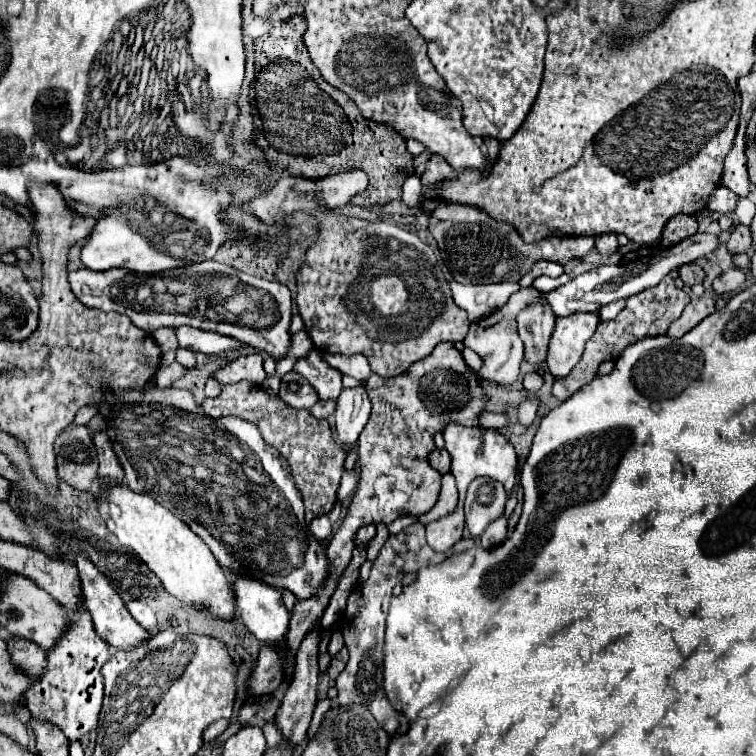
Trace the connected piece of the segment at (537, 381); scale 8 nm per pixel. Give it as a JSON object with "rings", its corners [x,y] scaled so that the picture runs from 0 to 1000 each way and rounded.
{"rings":[[[697,493],[694,496],[694,501],[692,501],[692,517],[697,517],[697,520],[710,520],[713,515],[716,515],[716,509],[718,509],[718,499],[713,496],[713,493]]]}

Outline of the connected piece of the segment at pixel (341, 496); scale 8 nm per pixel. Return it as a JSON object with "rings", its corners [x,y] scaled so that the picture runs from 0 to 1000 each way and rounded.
{"rings":[[[470,620],[464,623],[454,623],[454,631],[451,631],[451,642],[448,642],[448,649],[446,649],[446,660],[448,663],[456,663],[472,644],[472,628],[470,628]]]}

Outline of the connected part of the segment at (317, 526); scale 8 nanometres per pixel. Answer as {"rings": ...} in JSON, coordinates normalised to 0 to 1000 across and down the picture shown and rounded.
{"rings":[[[433,681],[414,687],[411,694],[409,694],[409,700],[411,700],[414,708],[417,708],[419,713],[425,713],[425,716],[430,716],[430,713],[440,705],[440,694],[438,694],[438,689],[435,689]]]}

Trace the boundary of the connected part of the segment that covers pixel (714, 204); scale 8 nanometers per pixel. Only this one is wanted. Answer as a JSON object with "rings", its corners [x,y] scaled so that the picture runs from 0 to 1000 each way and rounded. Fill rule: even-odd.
{"rings":[[[951,247],[938,261],[938,269],[935,269],[935,276],[948,279],[954,284],[967,284],[972,279],[972,274],[975,274],[975,258],[964,255],[964,250],[959,250],[959,247]]]}

